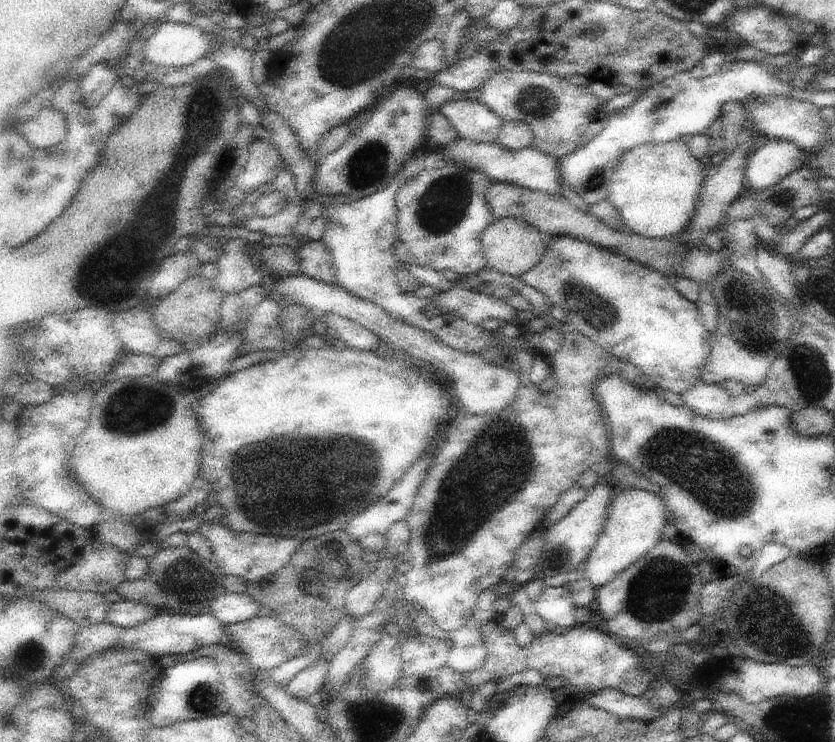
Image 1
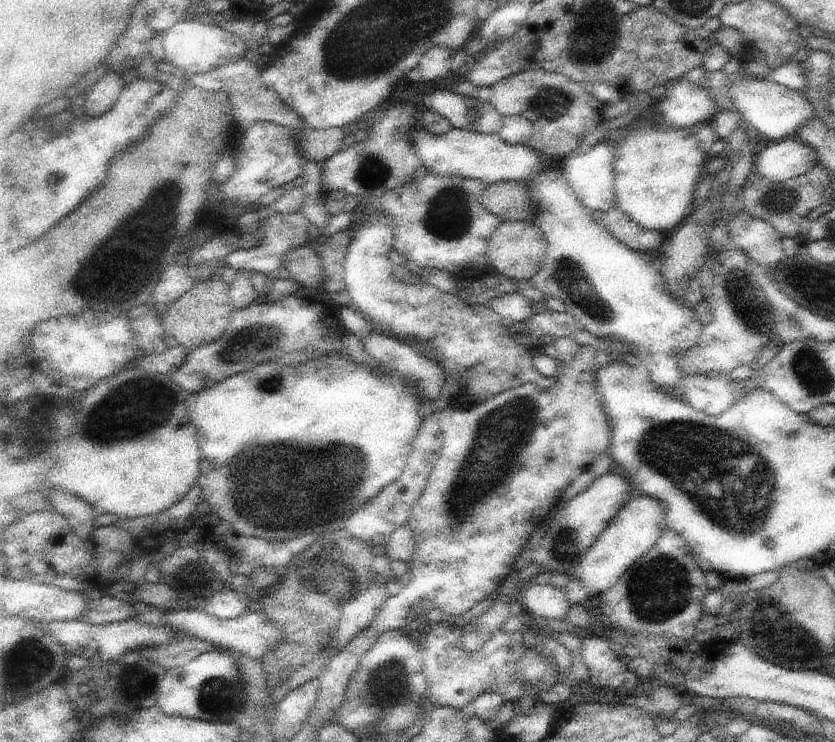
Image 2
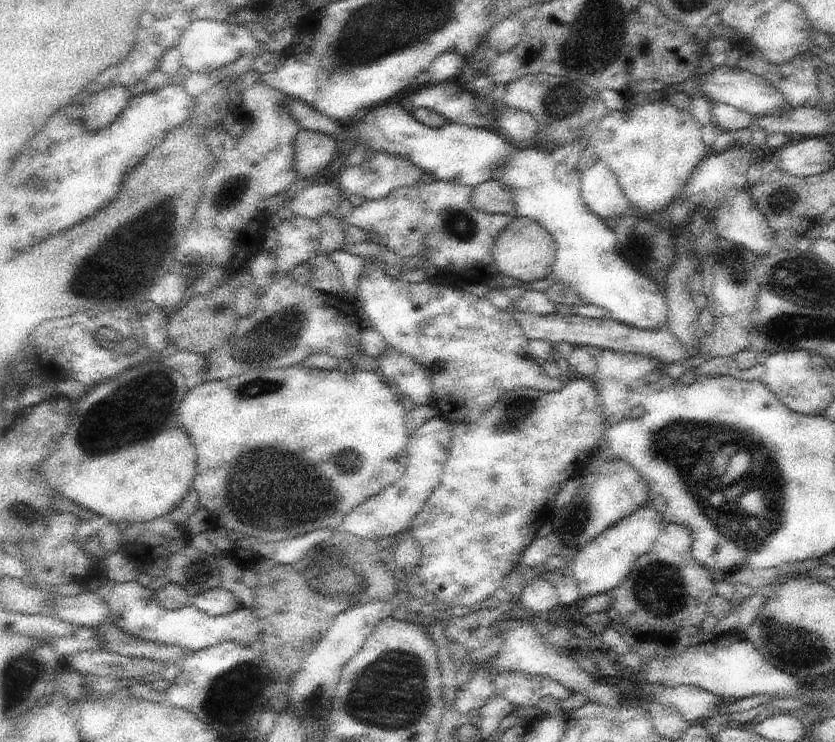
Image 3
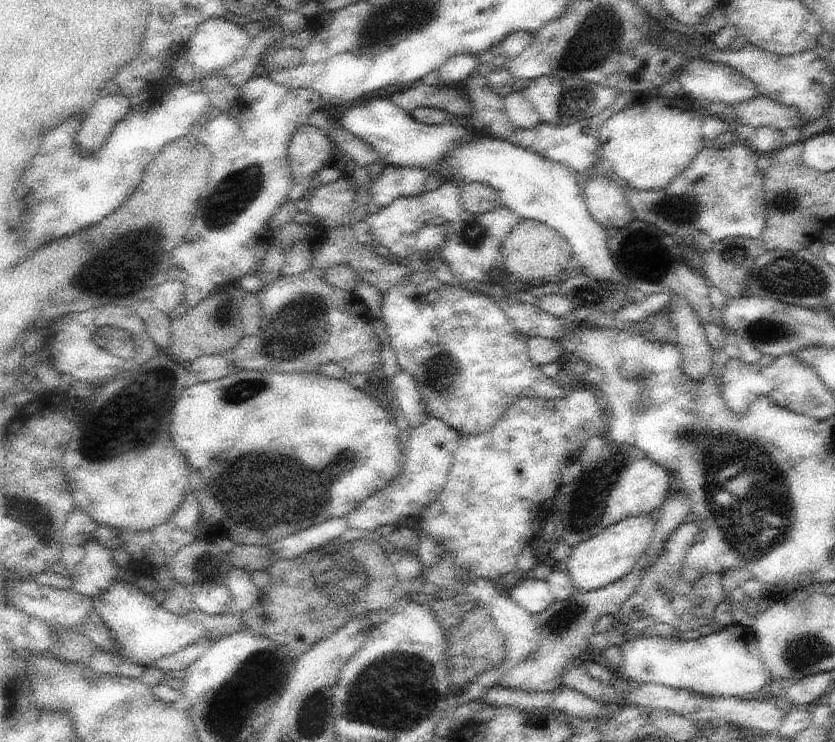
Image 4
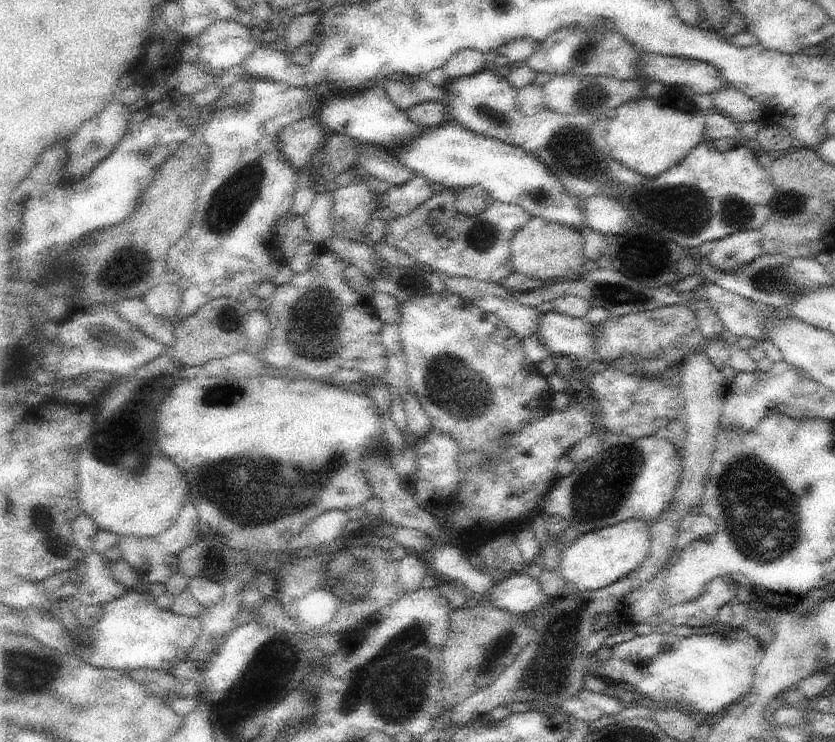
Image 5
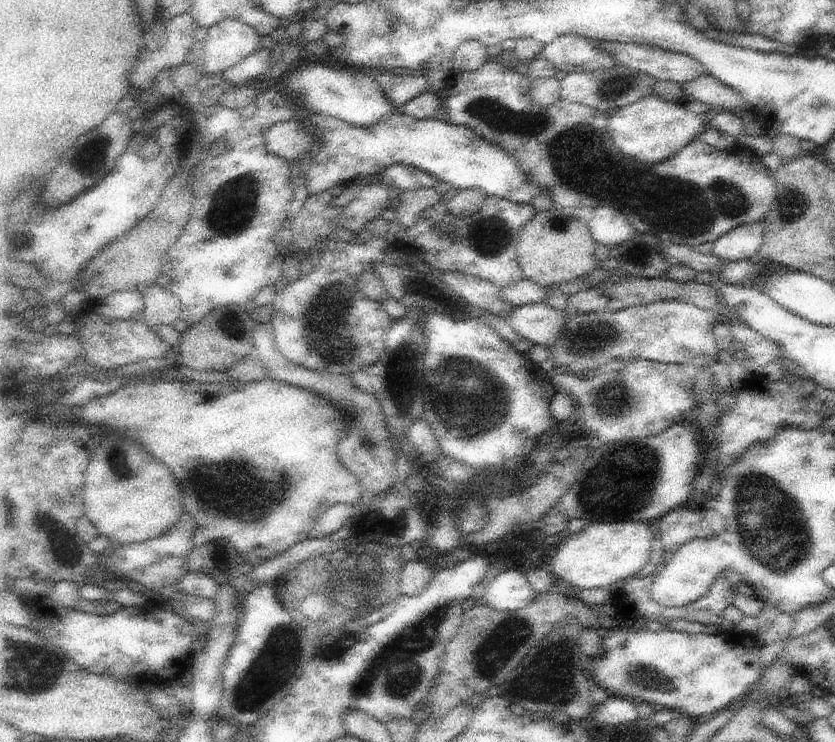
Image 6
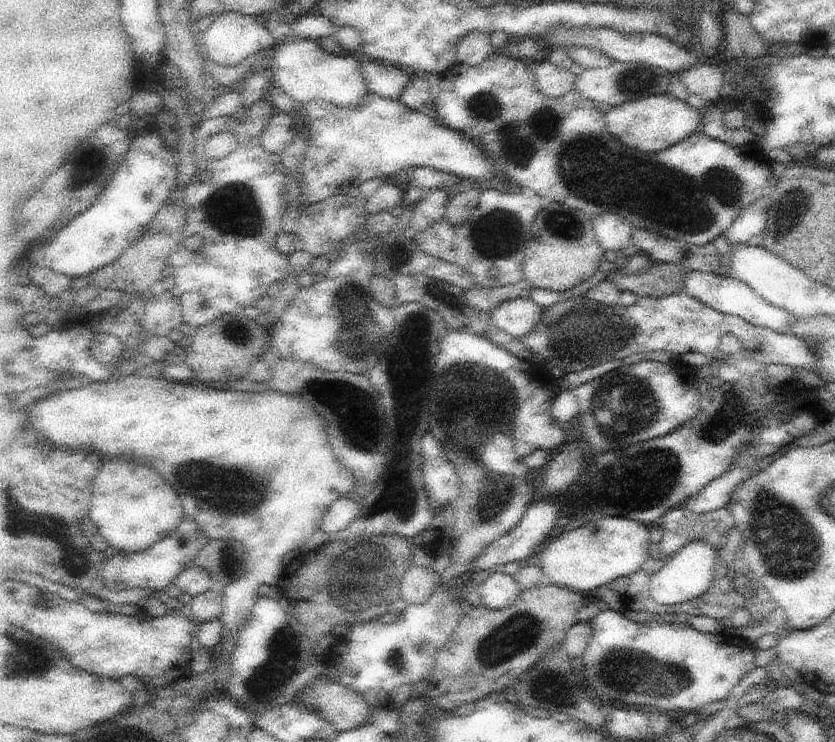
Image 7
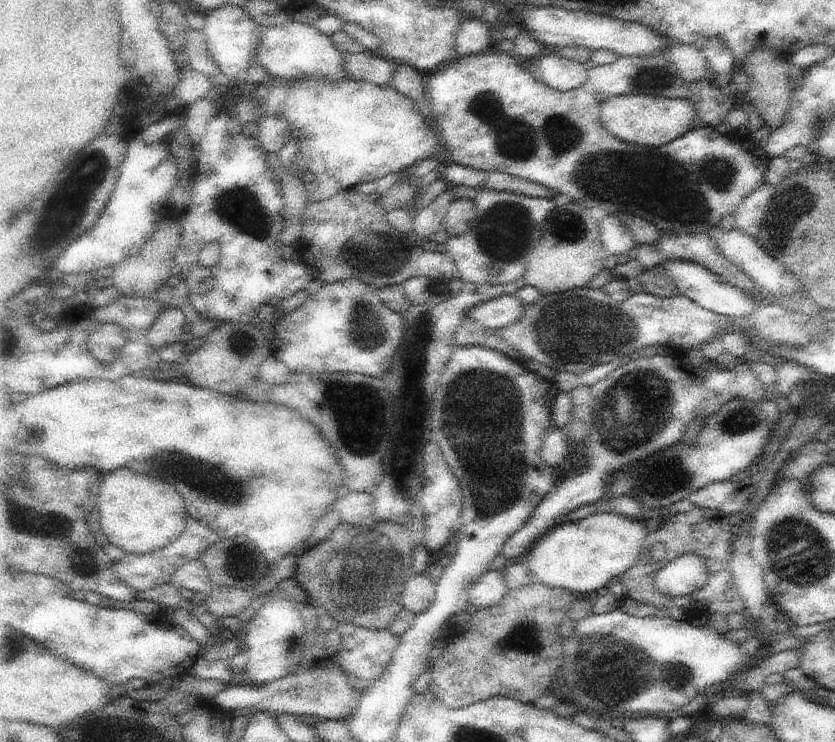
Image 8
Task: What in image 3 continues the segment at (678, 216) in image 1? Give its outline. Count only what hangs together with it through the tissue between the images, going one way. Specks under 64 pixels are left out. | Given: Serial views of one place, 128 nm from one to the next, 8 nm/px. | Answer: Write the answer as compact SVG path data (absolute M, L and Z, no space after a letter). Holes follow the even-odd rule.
M662 96L662 98L658 101L649 101L645 105L633 107L631 110L626 108L625 110L610 111L609 113L603 111L600 115L596 130L594 130L594 133L590 137L591 139L589 144L592 146L592 148L594 148L594 154L596 158L604 161L612 169L612 172L614 172L616 175L616 180L618 180L621 189L624 191L625 197L629 200L629 204L632 205L634 209L640 209L641 213L652 213L655 215L662 209L667 209L667 206L674 202L675 198L679 196L679 192L688 182L688 179L691 178L691 174L694 172L696 166L698 166L700 162L702 162L702 160L704 160L704 158L706 158L709 154L713 153L712 147L706 146L706 144L704 144L702 138L702 129L703 126L696 120L690 111L687 111L687 109L677 108L676 105L670 103L668 99Z

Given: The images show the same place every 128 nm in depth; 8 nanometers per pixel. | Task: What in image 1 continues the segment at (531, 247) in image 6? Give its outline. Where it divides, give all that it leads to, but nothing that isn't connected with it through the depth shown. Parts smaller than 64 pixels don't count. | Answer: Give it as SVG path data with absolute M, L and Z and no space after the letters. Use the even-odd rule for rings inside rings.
M501 218L496 219L496 222L493 222L483 232L481 241L487 266L516 279L542 262L548 246L548 239L535 226L529 225L523 220Z

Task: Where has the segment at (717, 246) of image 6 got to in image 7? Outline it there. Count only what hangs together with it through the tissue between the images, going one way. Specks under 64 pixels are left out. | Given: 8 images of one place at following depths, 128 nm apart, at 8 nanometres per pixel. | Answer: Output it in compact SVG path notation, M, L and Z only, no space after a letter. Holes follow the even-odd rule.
M762 197L748 205L724 235L732 245L751 244L760 246L767 223L767 212L771 206L771 197Z

